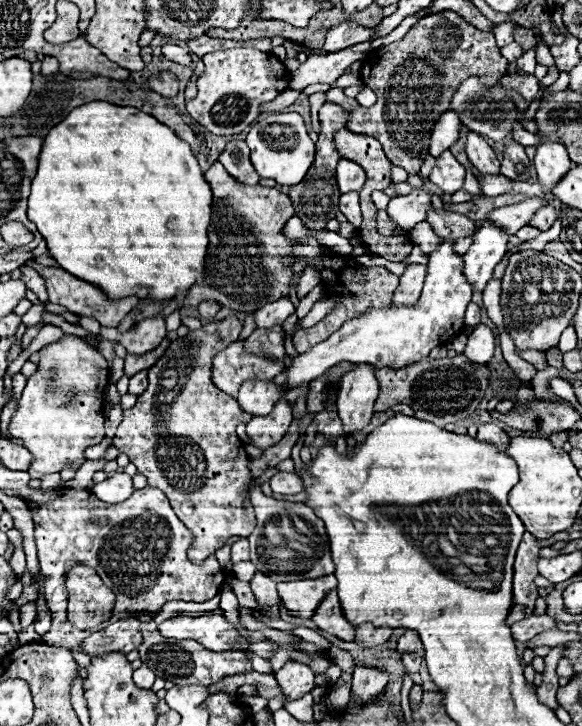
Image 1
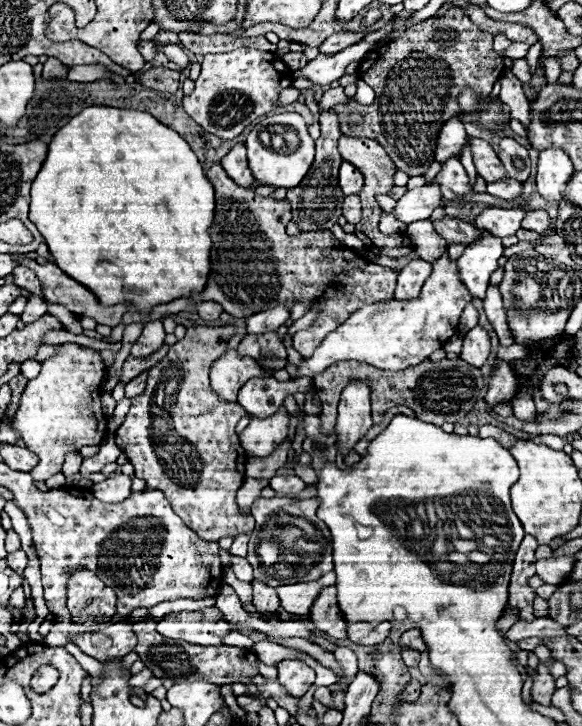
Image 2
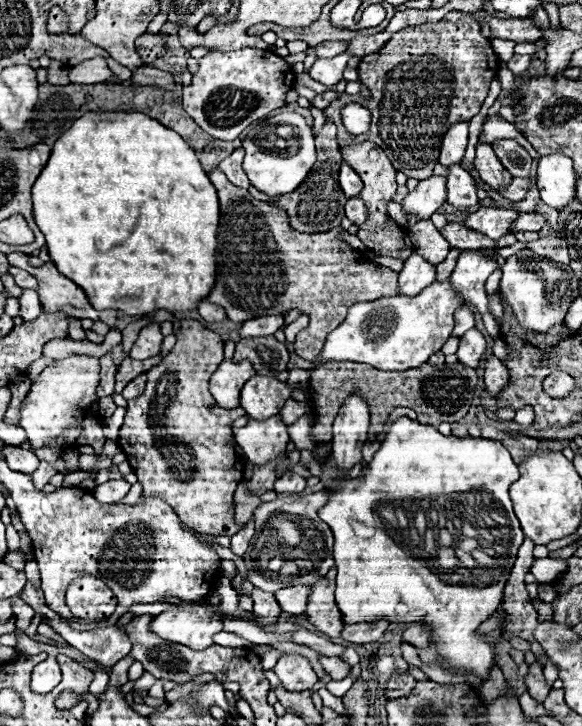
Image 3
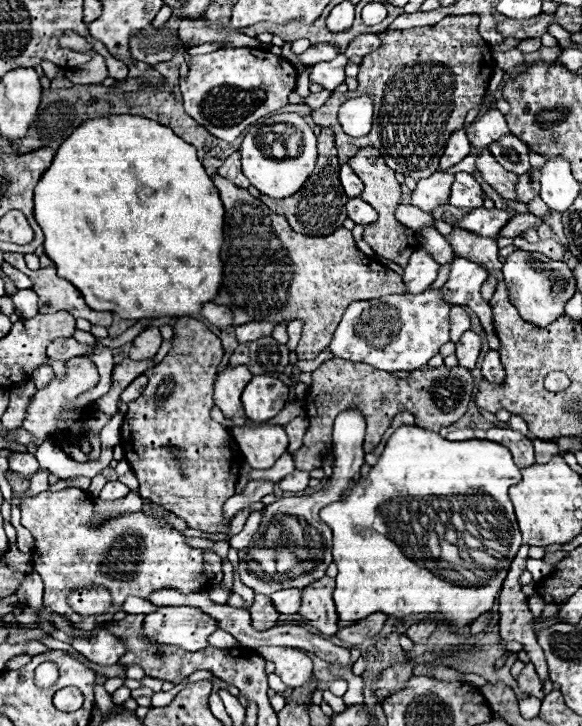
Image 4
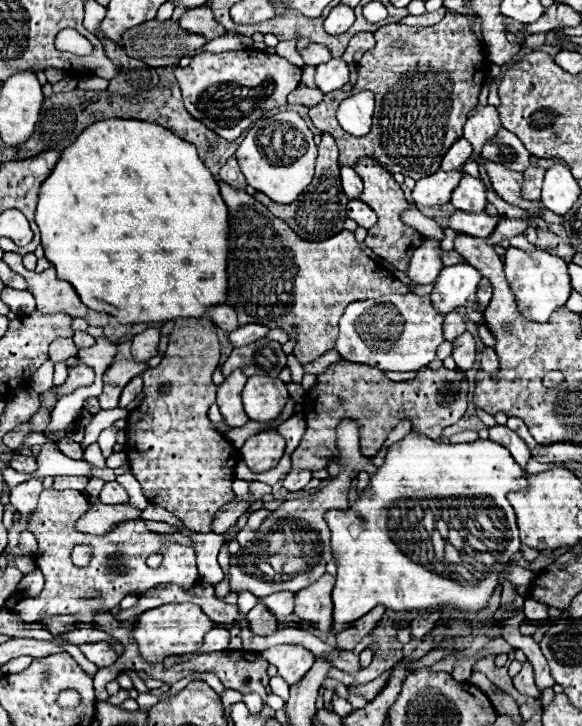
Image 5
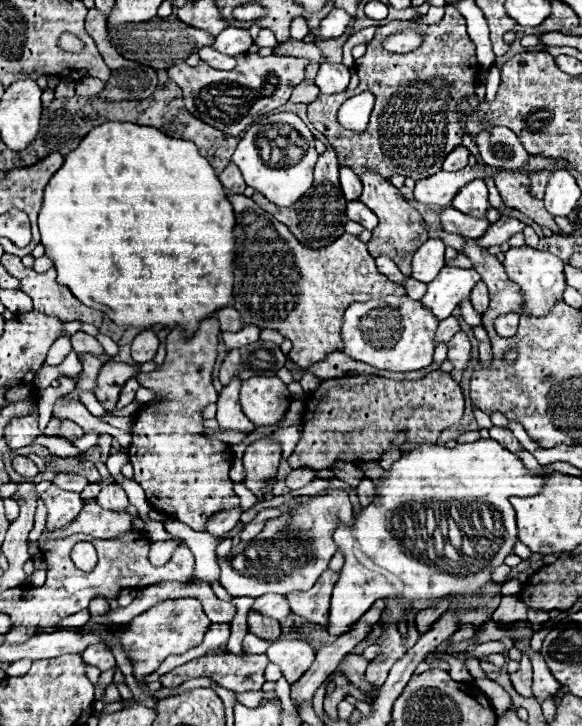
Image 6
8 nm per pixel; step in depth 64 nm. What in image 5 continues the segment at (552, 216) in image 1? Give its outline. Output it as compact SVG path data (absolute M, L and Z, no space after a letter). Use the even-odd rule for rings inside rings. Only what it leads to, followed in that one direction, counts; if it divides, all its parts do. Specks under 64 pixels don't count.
M502 218L502 222L498 222L494 234L490 234L488 242L490 242L490 244L498 244L500 240L508 240L508 238L512 238L512 236L522 234L528 226L530 226L530 224L528 224L526 220L522 220L522 218Z

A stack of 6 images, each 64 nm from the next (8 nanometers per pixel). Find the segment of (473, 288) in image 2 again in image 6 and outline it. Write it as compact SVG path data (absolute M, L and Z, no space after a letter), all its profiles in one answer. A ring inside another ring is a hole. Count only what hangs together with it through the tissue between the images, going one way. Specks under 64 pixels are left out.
M444 266L438 278L428 284L428 292L420 302L430 308L438 320L444 320L456 306L460 306L462 300L470 298L472 288L480 280L481 277L474 268Z

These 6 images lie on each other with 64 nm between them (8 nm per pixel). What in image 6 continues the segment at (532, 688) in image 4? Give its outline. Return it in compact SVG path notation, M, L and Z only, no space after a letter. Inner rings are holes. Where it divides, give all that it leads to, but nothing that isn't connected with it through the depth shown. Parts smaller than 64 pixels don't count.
M524 656L520 660L520 670L514 672L510 676L510 680L512 680L512 684L514 684L514 688L516 688L518 694L522 694L524 698L532 696L532 666L530 666L528 656Z

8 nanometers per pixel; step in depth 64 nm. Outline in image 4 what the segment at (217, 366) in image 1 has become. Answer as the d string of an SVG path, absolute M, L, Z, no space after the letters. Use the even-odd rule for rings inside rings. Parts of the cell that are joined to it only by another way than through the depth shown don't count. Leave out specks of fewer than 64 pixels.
M224 366L224 370L214 380L214 402L224 412L226 418L230 418L236 426L242 426L246 422L246 416L242 412L240 394L244 386L250 382L252 374L248 366Z

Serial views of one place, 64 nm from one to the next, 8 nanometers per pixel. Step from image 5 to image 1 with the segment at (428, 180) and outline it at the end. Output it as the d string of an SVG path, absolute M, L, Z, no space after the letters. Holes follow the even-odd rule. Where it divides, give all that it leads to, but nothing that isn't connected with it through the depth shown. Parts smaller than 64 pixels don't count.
M414 190L406 196L394 196L388 202L388 216L394 222L394 226L400 230L400 234L408 236L410 230L426 220L430 208L430 194L426 190Z

